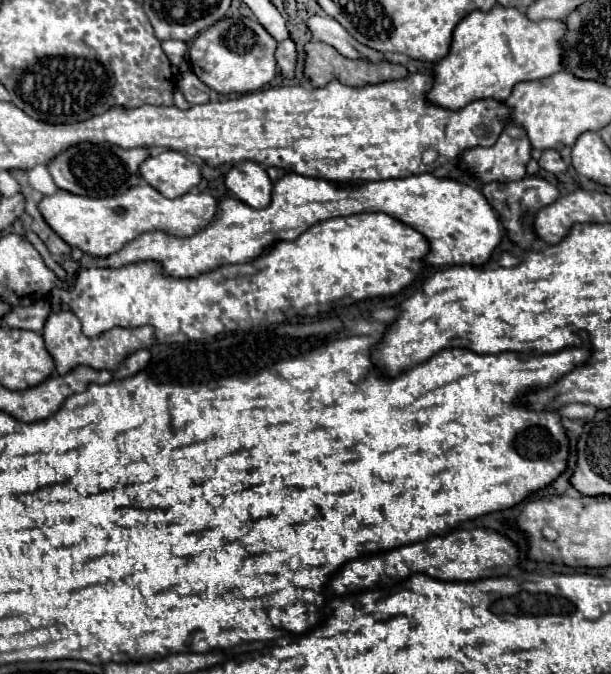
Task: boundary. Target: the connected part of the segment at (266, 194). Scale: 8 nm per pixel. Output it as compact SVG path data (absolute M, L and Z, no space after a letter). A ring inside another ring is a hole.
M242 161L226 175L226 187L250 207L270 205L272 181L266 169L254 161Z

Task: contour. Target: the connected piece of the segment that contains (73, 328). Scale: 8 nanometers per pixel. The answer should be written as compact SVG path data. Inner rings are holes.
M70 311L52 313L46 319L42 337L44 337L44 343L46 343L46 349L48 349L50 357L54 359L58 375L66 375L70 369L74 369L78 365L86 365L86 367L92 367L96 371L102 371L102 369L116 371L124 357L128 357L130 353L134 353L138 349L148 349L148 347L154 345L154 329L148 327L148 325L146 327L134 327L134 329L114 327L114 329L102 333L96 339L88 339L80 329L78 317Z

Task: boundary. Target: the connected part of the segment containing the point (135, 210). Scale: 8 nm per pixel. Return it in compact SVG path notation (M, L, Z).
M140 183L114 197L78 197L58 189L50 197L44 195L38 209L48 227L70 247L78 247L82 253L92 257L108 257L146 231L166 231L176 237L190 237L214 219L216 205L218 201L206 193L186 193L182 197L168 199L148 183Z

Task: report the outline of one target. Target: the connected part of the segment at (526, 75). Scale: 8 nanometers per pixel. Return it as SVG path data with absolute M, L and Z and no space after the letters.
M494 7L492 11L472 11L456 27L450 53L434 63L434 85L426 97L434 105L458 111L476 99L504 101L520 81L536 81L562 71L560 39L566 33L562 21L530 21L520 9Z

